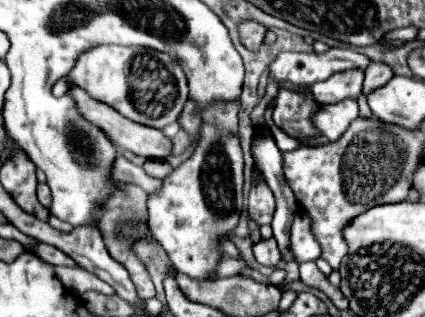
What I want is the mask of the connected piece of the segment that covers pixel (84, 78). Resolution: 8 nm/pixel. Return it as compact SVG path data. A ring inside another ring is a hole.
M95 46L77 60L73 70L53 84L53 96L69 92L71 80L99 102L109 104L125 118L161 130L175 122L187 102L189 88L181 66L165 52L133 46ZM133 110L141 116L133 116Z

